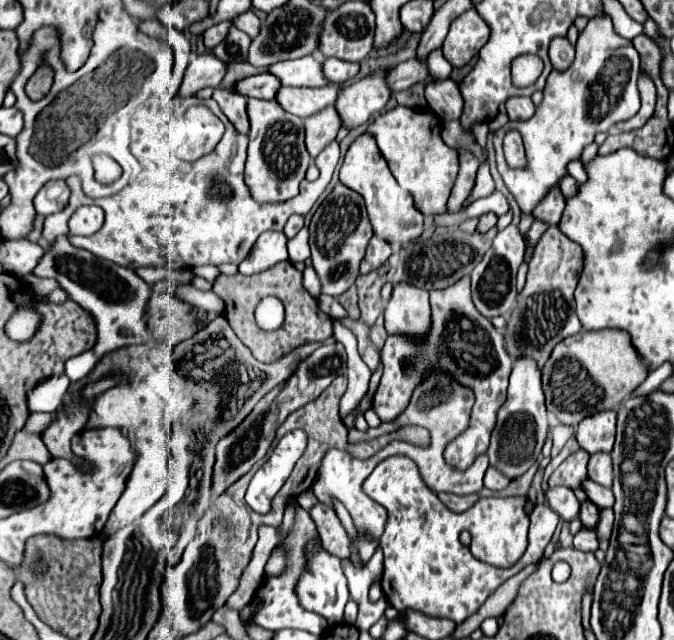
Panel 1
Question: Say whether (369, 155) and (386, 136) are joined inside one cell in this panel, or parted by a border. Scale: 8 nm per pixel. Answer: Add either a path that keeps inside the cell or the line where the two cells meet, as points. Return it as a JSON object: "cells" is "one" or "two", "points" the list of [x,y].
{"cells":"two","points":[[367,133],[371,134],[376,140],[382,157],[387,161],[389,170],[391,170],[391,174],[397,180],[398,185],[410,192]]}

